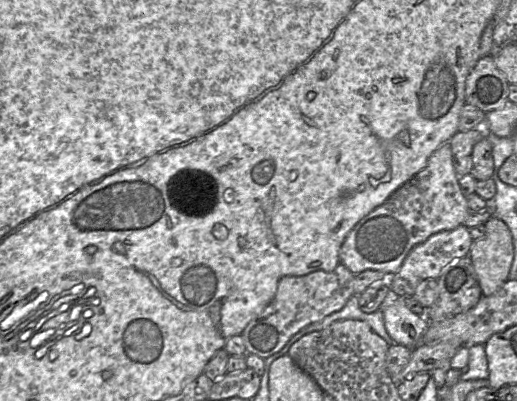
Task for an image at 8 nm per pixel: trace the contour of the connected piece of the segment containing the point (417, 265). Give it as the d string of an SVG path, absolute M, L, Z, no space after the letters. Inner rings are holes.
M464 225L431 235L427 240L413 247L400 269L395 274L388 276L388 285L392 294L398 298L412 297L421 281L425 279L437 280L441 271L452 261L469 255L472 244L473 239L469 229Z

